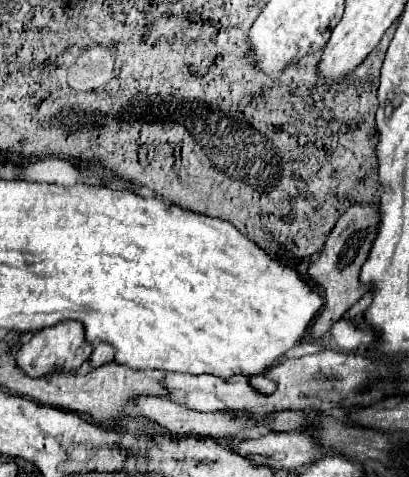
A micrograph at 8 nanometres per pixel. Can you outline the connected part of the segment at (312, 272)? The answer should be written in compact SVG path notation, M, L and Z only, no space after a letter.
M355 204L351 206L335 224L331 238L327 238L325 248L321 250L319 258L309 266L309 278L319 284L319 288L325 294L325 306L319 312L319 318L315 318L313 324L313 340L319 340L343 314L363 296L371 290L369 284L363 284L359 280L359 272L363 262L369 256L369 250L373 246L375 234L379 230L379 208L377 204Z

